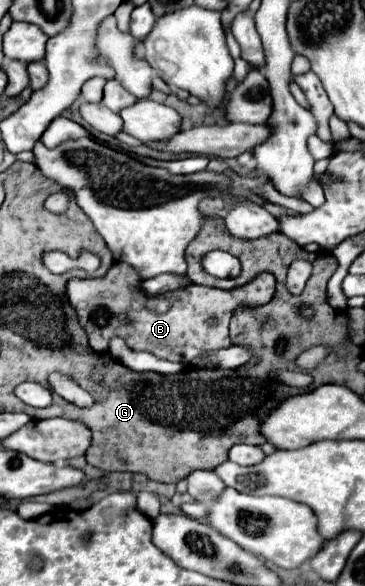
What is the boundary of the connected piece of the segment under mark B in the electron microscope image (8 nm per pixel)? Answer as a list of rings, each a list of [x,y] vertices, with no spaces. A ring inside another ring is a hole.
[[[116,262],[102,278],[68,280],[66,284],[68,302],[76,310],[78,320],[90,338],[92,350],[106,352],[108,340],[114,336],[120,336],[134,350],[146,350],[156,354],[158,358],[182,362],[184,366],[204,368],[200,354],[204,350],[230,346],[228,322],[234,316],[234,312],[242,306],[256,308],[258,300],[270,300],[274,294],[276,278],[270,272],[260,272],[248,284],[232,288],[232,290],[190,284],[176,292],[166,292],[164,296],[146,296],[138,284],[140,284],[138,274],[134,274],[134,270],[124,262]],[[120,314],[130,316],[134,324],[122,326],[118,322]],[[210,316],[220,318],[218,326],[206,324],[206,318]]]

